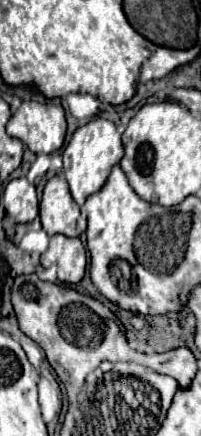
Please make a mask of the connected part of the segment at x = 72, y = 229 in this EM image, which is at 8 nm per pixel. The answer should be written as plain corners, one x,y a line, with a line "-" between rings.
63,174
53,176
45,184
39,204
39,214
41,214
43,230
49,236
65,234
73,238
85,230
85,222
81,220
79,206
75,204

